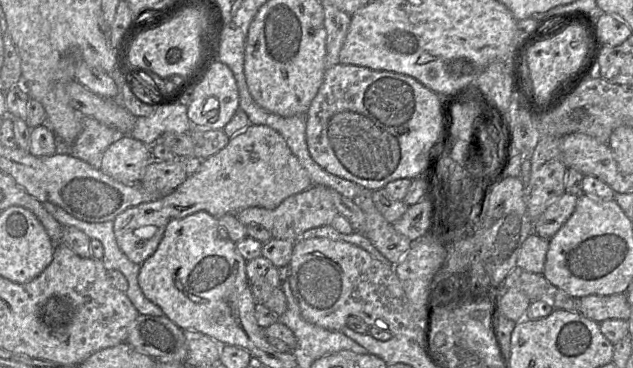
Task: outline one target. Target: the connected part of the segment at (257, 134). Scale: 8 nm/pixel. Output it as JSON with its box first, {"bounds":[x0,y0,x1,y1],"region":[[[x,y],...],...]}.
{"bounds":[113,124,312,265],"region":[[[250,124],[232,136],[226,147],[202,160],[199,169],[173,192],[119,214],[113,221],[114,234],[126,257],[142,265],[156,252],[172,220],[185,218],[198,211],[206,211],[219,218],[249,207],[274,209],[289,196],[311,186],[312,179],[282,135],[268,126]]]}

